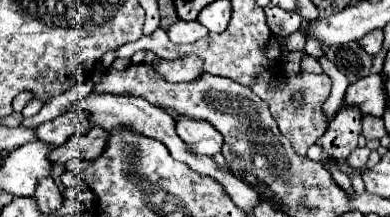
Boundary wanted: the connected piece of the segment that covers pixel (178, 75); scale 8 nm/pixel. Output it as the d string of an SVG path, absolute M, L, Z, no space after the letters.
M147 52L145 62L157 62L155 68L167 82L191 82L203 72L203 60L197 56L187 56L183 60L161 60L157 54Z

